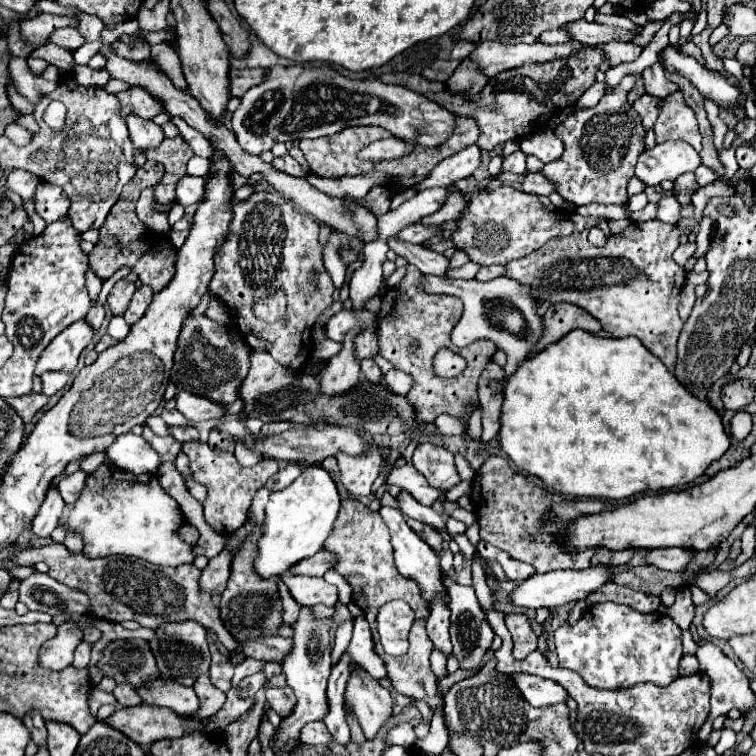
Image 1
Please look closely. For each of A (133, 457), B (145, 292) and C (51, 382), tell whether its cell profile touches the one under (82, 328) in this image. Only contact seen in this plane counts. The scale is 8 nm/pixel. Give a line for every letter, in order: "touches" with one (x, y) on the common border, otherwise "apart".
A: apart
B: apart
C: touches (56, 371)

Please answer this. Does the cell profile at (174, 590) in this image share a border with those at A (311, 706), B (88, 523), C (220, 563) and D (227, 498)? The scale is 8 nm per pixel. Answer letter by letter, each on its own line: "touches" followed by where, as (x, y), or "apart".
A: touches (290, 650)
B: touches (134, 556)
C: touches (199, 586)
D: apart

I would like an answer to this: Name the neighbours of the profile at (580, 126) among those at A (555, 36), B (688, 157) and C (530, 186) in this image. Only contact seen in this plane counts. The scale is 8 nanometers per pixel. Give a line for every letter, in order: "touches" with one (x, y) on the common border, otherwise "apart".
A: apart
B: touches (637, 160)
C: touches (548, 180)

